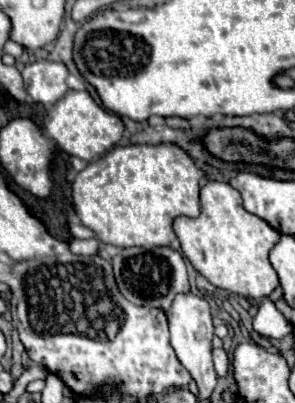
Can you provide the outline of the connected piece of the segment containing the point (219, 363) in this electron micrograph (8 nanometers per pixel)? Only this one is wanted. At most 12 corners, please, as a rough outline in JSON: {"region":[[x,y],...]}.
{"region":[[214,350],[214,370],[226,376],[230,360],[226,350]]}

